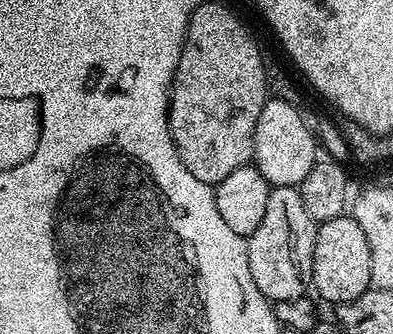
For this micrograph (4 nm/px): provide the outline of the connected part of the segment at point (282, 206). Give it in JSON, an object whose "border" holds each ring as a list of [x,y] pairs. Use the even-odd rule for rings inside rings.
{"border":[[[277,185],[272,188],[262,223],[258,223],[258,231],[246,239],[250,275],[254,275],[258,291],[262,291],[269,301],[275,303],[282,299],[298,299],[309,292],[317,228],[318,222],[310,219],[297,186]]]}

